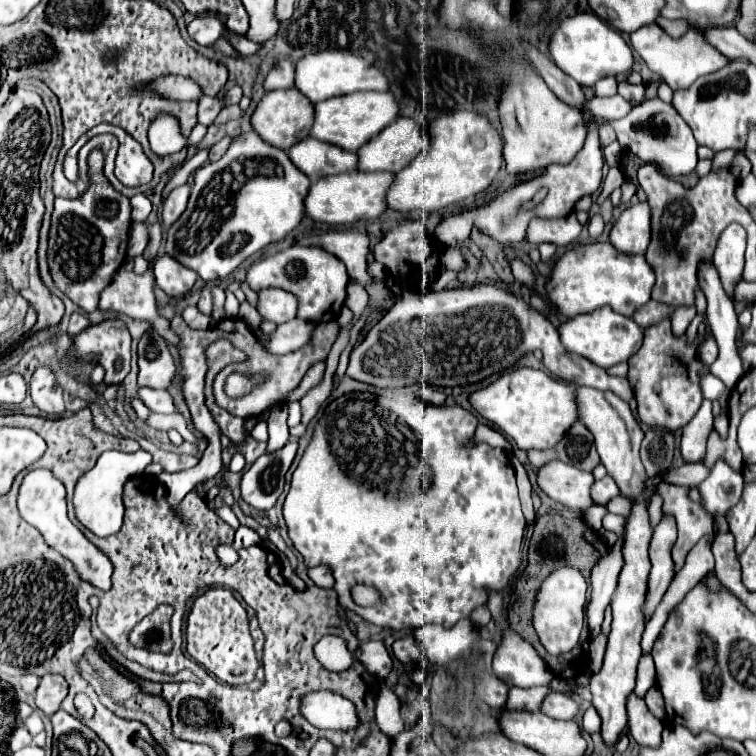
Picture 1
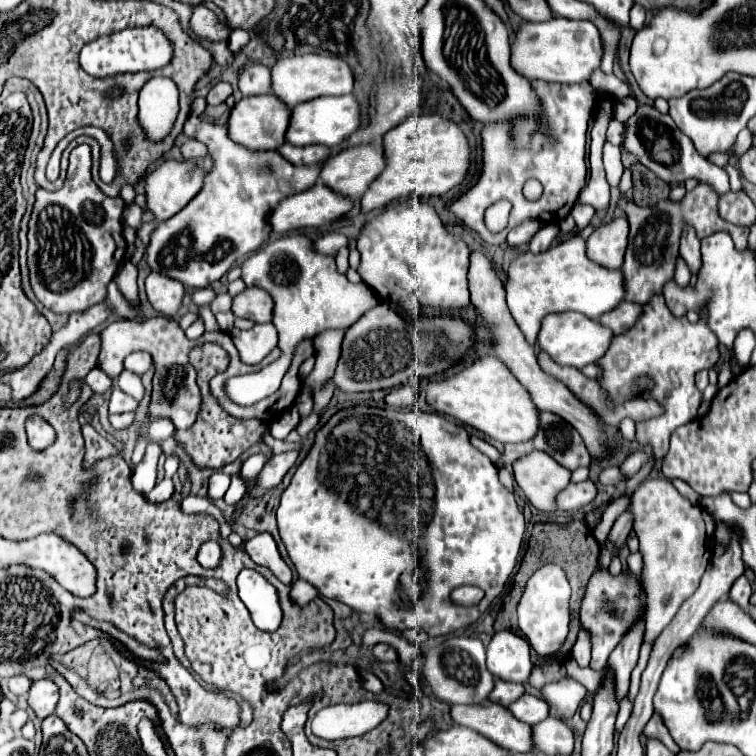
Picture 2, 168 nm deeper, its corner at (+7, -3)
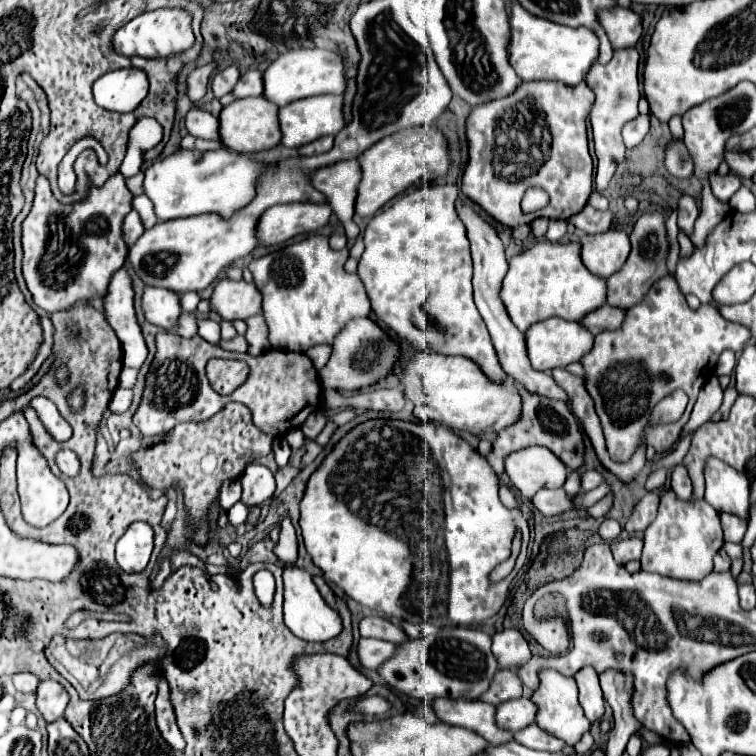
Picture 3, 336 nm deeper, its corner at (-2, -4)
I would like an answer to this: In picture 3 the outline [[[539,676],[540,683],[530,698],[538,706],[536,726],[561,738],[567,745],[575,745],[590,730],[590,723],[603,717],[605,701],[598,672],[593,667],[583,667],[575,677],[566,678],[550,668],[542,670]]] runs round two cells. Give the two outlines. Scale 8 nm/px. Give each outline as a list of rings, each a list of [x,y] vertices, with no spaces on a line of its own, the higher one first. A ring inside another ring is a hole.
[[[583,667],[575,675],[574,680],[578,686],[578,698],[585,716],[590,723],[602,720],[605,701],[598,672],[593,667]]]
[[[545,669],[539,673],[540,683],[530,698],[538,706],[536,726],[559,737],[567,745],[575,745],[590,730],[590,720],[585,716],[578,698],[578,686],[574,677],[566,678],[553,669]]]

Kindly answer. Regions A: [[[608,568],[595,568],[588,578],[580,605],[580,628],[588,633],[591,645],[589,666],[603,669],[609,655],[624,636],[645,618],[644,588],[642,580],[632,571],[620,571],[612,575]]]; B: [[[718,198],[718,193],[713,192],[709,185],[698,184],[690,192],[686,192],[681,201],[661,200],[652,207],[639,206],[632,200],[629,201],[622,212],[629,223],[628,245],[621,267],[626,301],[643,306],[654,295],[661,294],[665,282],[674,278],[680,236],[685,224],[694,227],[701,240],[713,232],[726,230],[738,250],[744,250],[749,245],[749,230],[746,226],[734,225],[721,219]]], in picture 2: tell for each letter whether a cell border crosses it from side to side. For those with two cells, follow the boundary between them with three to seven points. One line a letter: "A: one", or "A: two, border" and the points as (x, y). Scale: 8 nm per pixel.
A: one
B: one

